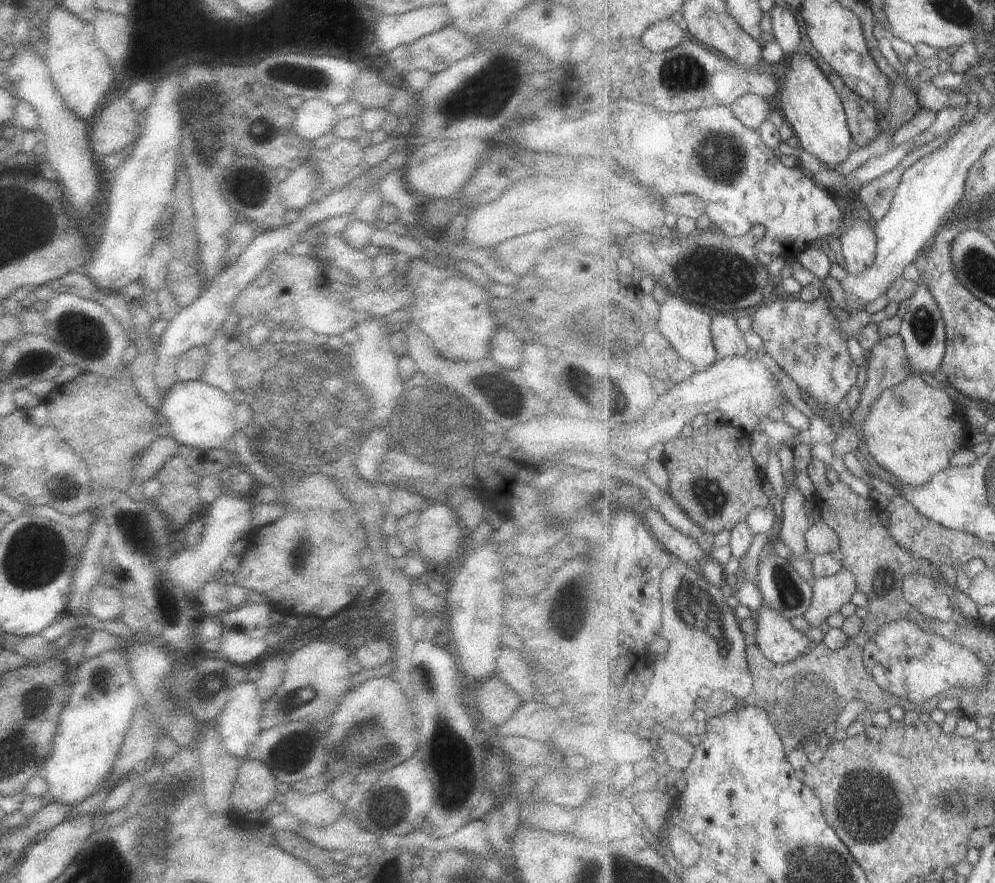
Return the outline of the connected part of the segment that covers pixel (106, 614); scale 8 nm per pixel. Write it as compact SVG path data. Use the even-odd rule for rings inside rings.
M101 579L93 584L87 604L89 613L97 620L115 620L122 617L121 596L115 588L105 585Z

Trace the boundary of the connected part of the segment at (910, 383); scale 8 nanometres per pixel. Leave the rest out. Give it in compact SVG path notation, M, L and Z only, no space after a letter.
M910 373L903 382L886 388L882 396L875 400L873 408L869 410L863 422L862 434L868 445L868 452L879 466L897 476L901 485L921 488L935 474L947 469L953 456L961 448L967 447L971 428L965 421L962 410L953 404L951 396L941 389L941 386L930 386L919 374Z

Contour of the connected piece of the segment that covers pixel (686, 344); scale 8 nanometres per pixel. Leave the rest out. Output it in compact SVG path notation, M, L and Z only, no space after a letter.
M668 296L667 300L661 304L659 317L659 332L667 338L667 341L673 350L687 362L691 362L694 366L699 368L699 371L707 370L718 361L718 350L715 348L714 338L711 330L711 323L713 322L713 314L705 312L701 306L681 300L677 296Z

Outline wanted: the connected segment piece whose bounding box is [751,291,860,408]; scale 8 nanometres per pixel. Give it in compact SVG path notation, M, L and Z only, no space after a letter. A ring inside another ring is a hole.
M823 291L817 301L797 304L791 296L769 297L751 318L752 330L763 340L764 351L820 408L833 408L851 392L860 368L849 355L847 338L837 328L839 320L833 315L833 302L825 302L824 295Z

